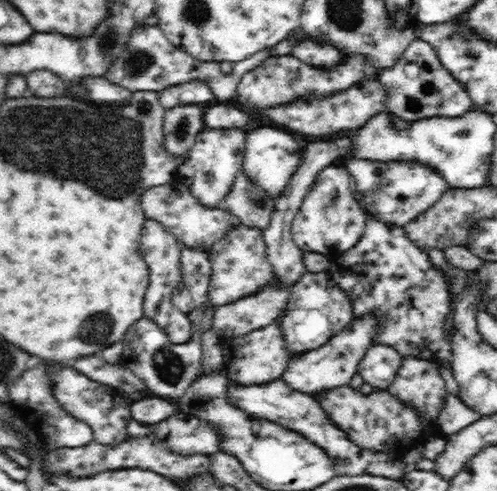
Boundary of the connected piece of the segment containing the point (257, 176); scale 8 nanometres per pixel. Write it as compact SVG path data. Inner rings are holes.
M282 130L256 132L256 136L246 138L242 171L250 176L252 181L259 183L259 187L263 188L264 192L270 193L276 200L276 198L282 196L282 192L288 186L292 174L300 166L301 160L302 150L290 134L286 134Z

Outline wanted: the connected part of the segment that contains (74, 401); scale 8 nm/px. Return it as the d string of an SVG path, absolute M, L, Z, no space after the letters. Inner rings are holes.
M74 367L60 368L60 370L52 368L52 379L54 379L54 396L59 400L59 404L72 414L72 417L90 426L92 433L95 434L94 441L100 445L116 446L120 440L126 440L124 436L126 436L126 424L130 422L130 410L126 398L122 398L118 390L90 380Z

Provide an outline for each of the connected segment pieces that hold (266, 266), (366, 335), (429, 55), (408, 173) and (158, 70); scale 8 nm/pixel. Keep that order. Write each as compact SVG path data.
M237 223L226 236L217 240L207 251L212 272L209 274L208 299L214 306L224 306L243 299L266 287L272 278L272 265L266 255L263 231Z
M366 311L360 317L354 317L344 330L332 336L320 348L309 349L308 352L298 353L289 360L282 378L291 385L313 397L322 389L333 388L338 385L348 385L352 376L357 372L360 361L382 330L386 328L386 321L376 311Z
M414 39L397 64L391 68L378 70L377 76L390 93L386 112L400 116L406 121L433 116L457 117L468 111L479 110L479 105L471 100L466 87L454 77L453 73L448 72L431 44L422 39Z
M346 158L348 172L351 174L354 191L362 195L362 207L372 218L388 225L403 227L418 218L424 210L431 208L446 190L448 183L432 167L408 162L369 162L364 159Z
M144 24L132 32L132 39L122 53L115 62L115 66L111 68L111 72L108 72L105 76L106 80L116 86L121 86L132 93L136 90L160 91L170 86L184 84L188 80L197 80L205 82L205 86L208 86L218 100L228 100L228 96L232 96L232 92L236 92L241 76L244 76L244 73L250 69L257 68L258 65L263 64L264 60L271 56L270 49L258 49L252 57L234 63L231 74L224 74L221 72L220 63L196 60L188 52L176 48L167 39L160 27Z

